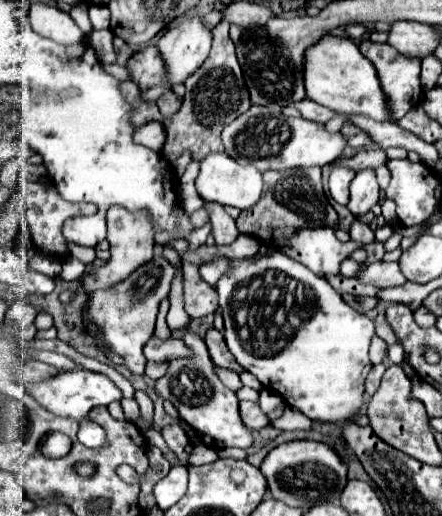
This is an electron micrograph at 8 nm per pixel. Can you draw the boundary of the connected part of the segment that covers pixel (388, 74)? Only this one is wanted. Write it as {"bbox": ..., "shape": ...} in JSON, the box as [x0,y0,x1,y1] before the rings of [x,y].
{"bbox":[359,41,423,121],"shape":[[[361,41],[359,49],[375,65],[379,81],[381,81],[381,87],[385,89],[385,95],[389,95],[387,97],[389,99],[389,109],[391,109],[391,117],[395,121],[401,119],[411,107],[419,105],[421,95],[423,95],[421,81],[419,81],[419,71],[421,71],[421,59],[419,57],[401,55],[395,47],[389,47],[387,43],[379,45],[379,43],[373,43],[373,41]]]}

